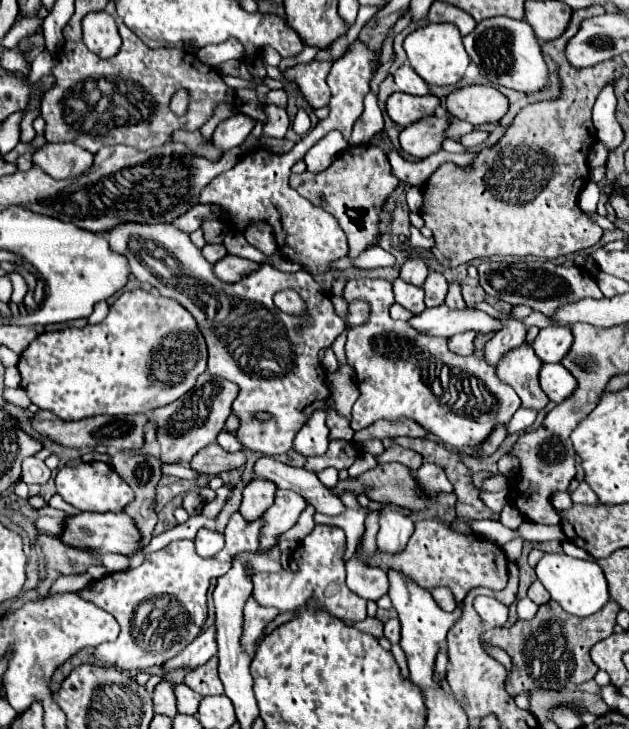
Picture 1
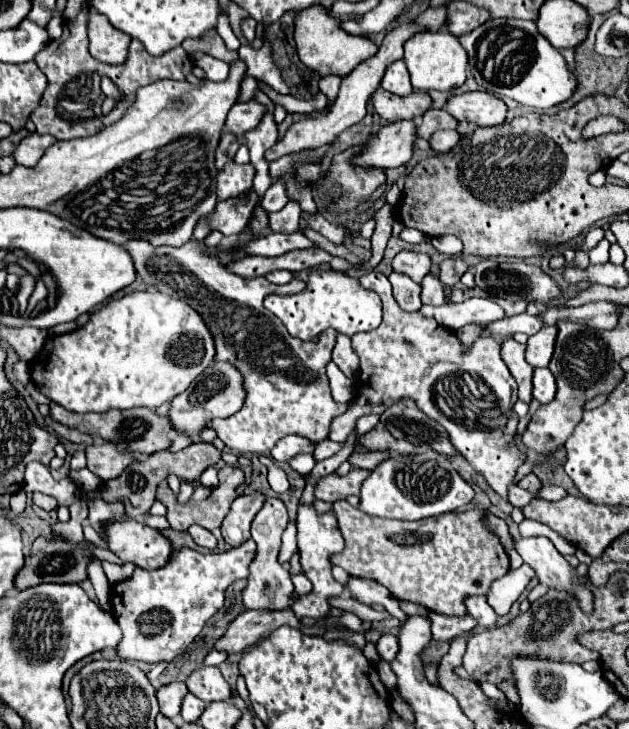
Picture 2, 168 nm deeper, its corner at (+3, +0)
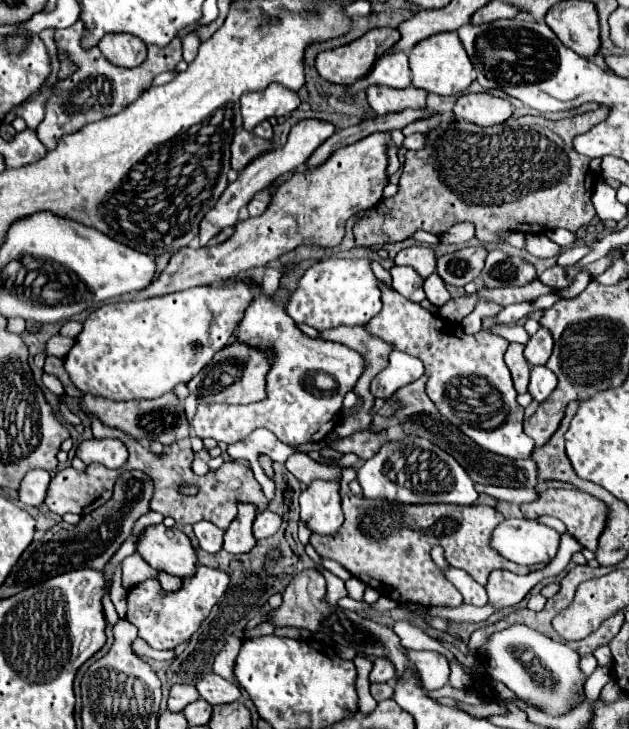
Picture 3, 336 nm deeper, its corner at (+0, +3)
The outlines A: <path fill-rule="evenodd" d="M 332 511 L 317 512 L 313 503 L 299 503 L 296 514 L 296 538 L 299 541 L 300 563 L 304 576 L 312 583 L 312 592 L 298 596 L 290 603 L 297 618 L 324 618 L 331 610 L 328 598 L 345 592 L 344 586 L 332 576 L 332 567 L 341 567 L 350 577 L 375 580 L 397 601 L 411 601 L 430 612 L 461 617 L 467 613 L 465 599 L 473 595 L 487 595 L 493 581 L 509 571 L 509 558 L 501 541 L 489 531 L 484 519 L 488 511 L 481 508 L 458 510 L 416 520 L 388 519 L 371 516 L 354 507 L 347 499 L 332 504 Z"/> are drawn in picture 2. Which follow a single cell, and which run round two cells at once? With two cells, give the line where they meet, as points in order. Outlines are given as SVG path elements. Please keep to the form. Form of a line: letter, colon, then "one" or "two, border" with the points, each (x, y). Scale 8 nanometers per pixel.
A: two, border (333, 510), (343, 538), (343, 546), (328, 559), (332, 566)

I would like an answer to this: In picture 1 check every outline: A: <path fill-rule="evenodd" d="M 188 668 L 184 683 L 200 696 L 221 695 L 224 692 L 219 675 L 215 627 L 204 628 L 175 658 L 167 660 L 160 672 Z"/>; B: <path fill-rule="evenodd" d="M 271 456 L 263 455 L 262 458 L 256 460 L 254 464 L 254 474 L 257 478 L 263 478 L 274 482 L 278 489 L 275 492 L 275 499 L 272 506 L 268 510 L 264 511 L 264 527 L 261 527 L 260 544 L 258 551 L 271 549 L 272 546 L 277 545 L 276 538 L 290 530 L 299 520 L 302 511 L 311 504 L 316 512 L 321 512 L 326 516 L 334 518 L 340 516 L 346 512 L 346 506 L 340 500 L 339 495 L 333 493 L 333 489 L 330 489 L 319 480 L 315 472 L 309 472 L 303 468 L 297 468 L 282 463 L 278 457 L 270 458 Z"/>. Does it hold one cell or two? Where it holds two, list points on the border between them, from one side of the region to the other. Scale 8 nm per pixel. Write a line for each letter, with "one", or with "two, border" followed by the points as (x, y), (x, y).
A: two, border (216, 655), (202, 664), (188, 671)
B: two, border (278, 489), (291, 489), (307, 504)

